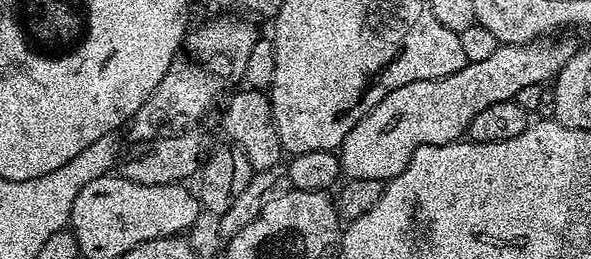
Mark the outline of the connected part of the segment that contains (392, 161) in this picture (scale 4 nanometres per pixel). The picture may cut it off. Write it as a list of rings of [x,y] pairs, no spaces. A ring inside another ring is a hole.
[[[555,42],[500,44],[490,58],[467,64],[457,70],[457,74],[409,82],[393,90],[381,98],[365,118],[361,118],[349,134],[345,134],[343,145],[337,150],[342,175],[347,180],[373,178],[386,182],[409,166],[409,158],[413,158],[421,146],[456,143],[466,133],[469,122],[473,122],[475,115],[485,110],[485,106],[513,100],[517,90],[525,86],[546,85],[554,81],[572,56],[573,48],[567,44],[551,43]]]

